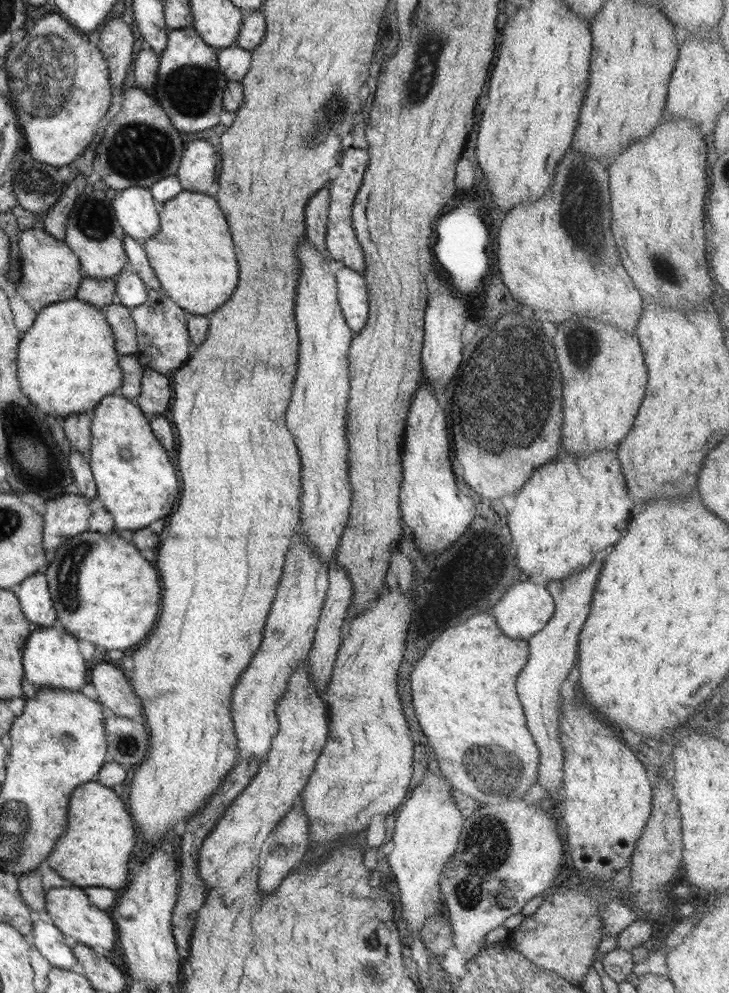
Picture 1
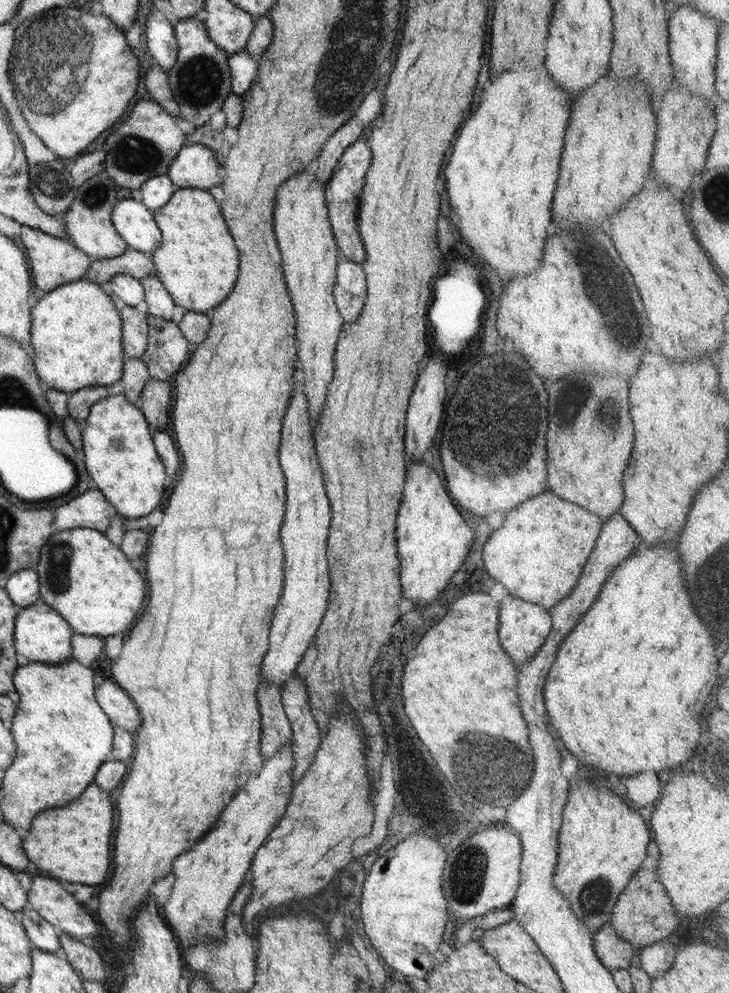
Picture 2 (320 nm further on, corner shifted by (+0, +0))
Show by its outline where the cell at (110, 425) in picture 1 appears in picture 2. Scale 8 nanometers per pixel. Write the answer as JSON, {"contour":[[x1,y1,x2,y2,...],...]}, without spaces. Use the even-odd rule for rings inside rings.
{"contour":[[121,394,108,395,96,401,81,424,81,450,86,456,86,468,98,490,102,490,106,500,121,516,146,520,146,516,164,498,166,478,174,476,180,468,176,442,165,431,153,432,138,405]]}

